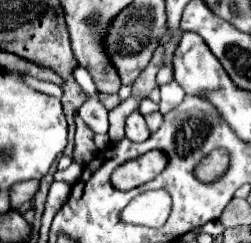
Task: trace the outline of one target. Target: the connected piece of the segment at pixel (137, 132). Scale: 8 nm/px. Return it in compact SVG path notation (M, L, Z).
M132 112L128 118L126 118L126 136L132 140L132 142L144 142L148 140L150 132L146 128L146 122L142 118L140 112Z

